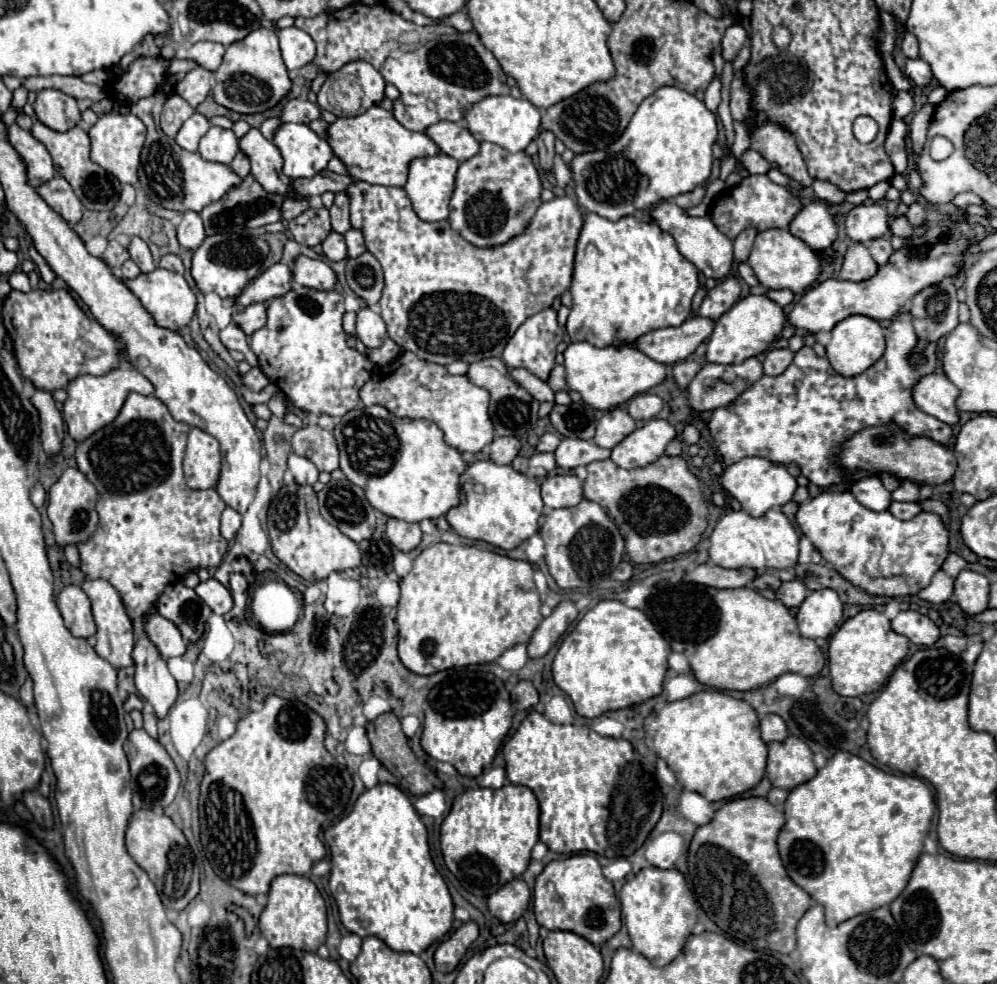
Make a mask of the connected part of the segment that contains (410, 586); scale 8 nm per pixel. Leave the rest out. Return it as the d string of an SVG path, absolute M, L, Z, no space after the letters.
M476 541L471 545L453 545L453 544L431 544L429 548L425 548L413 562L413 568L411 572L401 578L401 600L399 600L399 606L397 606L397 616L395 616L395 624L397 624L397 630L399 630L399 658L403 662L403 666L415 674L421 674L421 676L429 676L429 674L435 674L439 670L447 670L447 668L455 668L455 666L469 666L469 664L485 664L485 662L493 662L497 660L505 650L513 648L515 644L521 644L521 642L529 642L533 632L537 630L539 622L541 622L541 600L539 600L539 592L535 588L535 582L533 582L533 568L529 562L525 560L513 560L509 556L501 556L501 554L492 550L487 546L487 543L482 541Z

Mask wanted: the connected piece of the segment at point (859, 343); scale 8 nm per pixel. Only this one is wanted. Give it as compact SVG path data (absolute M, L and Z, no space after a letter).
M849 316L841 320L833 330L831 330L831 342L827 344L827 360L845 378L857 376L865 372L869 366L873 366L885 352L885 338L883 338L883 328L867 316Z

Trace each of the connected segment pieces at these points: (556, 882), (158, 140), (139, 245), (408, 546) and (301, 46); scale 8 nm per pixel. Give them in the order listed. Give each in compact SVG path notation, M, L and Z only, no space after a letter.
M592 852L572 854L565 860L549 862L537 876L537 884L533 888L533 911L539 926L545 926L547 930L575 932L577 936L589 940L593 946L603 946L621 928L619 900L611 882L625 880L631 868L633 866L627 858L619 858L605 866L602 872L597 855Z
M153 94L149 98L141 98L131 104L131 112L143 120L147 126L147 140L141 152L139 164L139 184L143 192L161 208L175 210L175 212L201 212L211 202L223 198L231 188L237 188L243 178L237 176L227 164L207 162L197 152L183 150L173 138L165 136L159 128L159 114L165 102L165 94Z
M131 238L131 242L127 244L127 250L131 254L131 260L141 268L143 274L149 274L155 270L155 262L151 258L151 252L141 238Z
M397 518L387 520L385 535L391 545L403 550L403 552L417 548L419 542L421 542L419 524L403 522L403 520L397 520Z
M291 26L291 28L279 30L277 36L279 36L281 56L287 70L299 70L315 58L315 42L307 32Z

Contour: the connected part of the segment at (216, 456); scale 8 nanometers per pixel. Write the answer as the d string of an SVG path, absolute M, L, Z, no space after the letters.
M191 428L183 458L183 470L189 488L213 488L221 470L219 442L211 434L199 428Z

